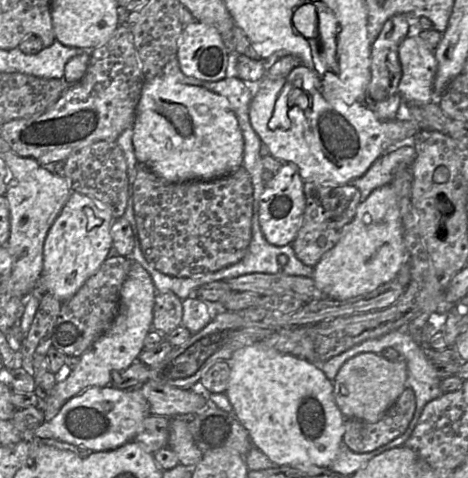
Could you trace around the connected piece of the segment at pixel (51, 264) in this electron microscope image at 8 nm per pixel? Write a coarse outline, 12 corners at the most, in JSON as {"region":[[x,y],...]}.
{"region":[[73,191],[43,246],[47,292],[70,299],[108,258],[114,219]]}

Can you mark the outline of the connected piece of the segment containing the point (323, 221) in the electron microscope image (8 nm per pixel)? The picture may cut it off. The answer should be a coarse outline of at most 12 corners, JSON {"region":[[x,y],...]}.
{"region":[[305,182],[291,246],[313,268],[361,202],[354,185]]}

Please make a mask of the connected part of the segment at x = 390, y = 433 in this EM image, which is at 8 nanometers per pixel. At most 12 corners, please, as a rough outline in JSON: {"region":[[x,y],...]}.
{"region":[[406,388],[379,421],[346,418],[343,442],[371,452],[407,430],[415,394]]}

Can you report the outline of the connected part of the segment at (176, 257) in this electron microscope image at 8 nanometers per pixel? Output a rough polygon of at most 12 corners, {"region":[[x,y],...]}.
{"region":[[137,161],[141,251],[177,278],[247,254],[242,166],[170,183]]}

